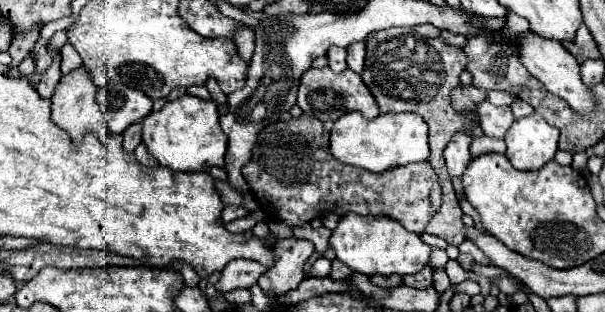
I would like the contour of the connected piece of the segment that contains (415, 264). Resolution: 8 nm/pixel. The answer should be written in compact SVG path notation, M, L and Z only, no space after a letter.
M347 213L345 217L341 217L329 243L335 249L339 261L363 275L411 275L415 271L421 271L429 263L431 255L431 247L425 245L417 233L409 233L399 221L385 215L363 217L357 213Z

